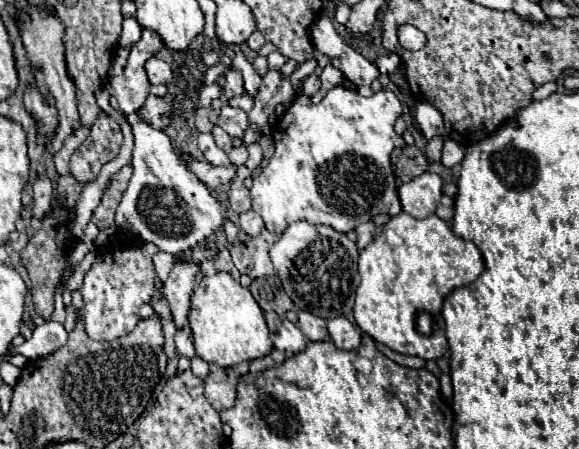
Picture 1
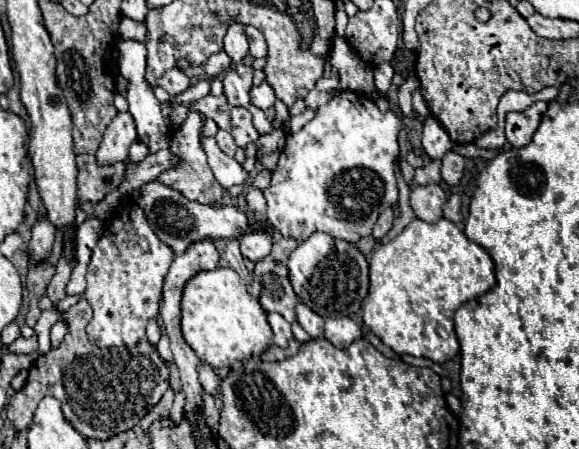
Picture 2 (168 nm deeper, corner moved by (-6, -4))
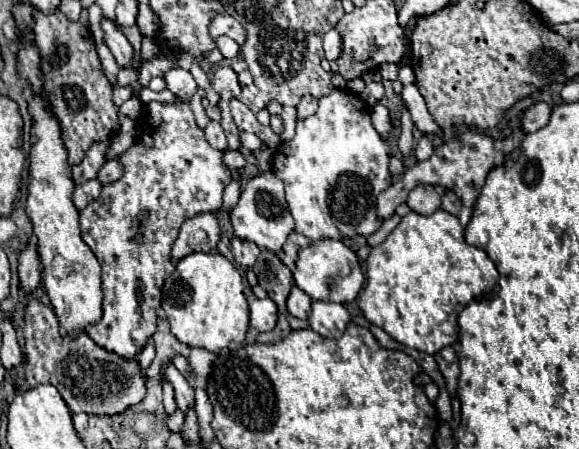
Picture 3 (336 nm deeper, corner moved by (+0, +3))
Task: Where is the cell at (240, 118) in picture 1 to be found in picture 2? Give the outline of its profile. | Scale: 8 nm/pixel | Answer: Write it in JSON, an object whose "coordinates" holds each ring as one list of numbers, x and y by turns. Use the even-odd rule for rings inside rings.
{"coordinates":[[233,107,231,109,231,123,233,123,231,135,239,147,245,149,247,143,253,143,259,139,259,133,251,121,251,113,245,107]]}

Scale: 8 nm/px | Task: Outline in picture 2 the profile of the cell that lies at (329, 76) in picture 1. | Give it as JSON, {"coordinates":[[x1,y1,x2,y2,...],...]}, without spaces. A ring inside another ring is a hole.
{"coordinates":[[307,109,305,113,301,113,301,115,297,115,297,117,289,117,287,121,285,121,285,129,289,131,289,133,297,133,307,121,311,121,313,119,313,111,311,109]]}

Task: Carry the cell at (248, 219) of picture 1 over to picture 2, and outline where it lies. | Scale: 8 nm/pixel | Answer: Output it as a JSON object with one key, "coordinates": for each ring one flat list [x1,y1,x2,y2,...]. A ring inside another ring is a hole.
{"coordinates":[[253,229,253,231,249,231,249,233,245,233,241,239,239,239,239,243,241,243,241,253,243,253,243,257,247,257,249,261,253,261,253,263,257,263,257,261,261,261,265,255,269,255,269,251,271,251,271,235,269,233,265,233,265,231,259,231,259,229]]}

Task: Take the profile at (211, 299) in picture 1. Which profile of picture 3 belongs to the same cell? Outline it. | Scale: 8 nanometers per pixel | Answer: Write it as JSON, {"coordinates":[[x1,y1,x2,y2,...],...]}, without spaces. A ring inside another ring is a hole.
{"coordinates":[[195,252,179,260,167,278,167,288,163,286,163,310,179,342,215,354,231,344,243,344,251,328,243,278,221,254]]}

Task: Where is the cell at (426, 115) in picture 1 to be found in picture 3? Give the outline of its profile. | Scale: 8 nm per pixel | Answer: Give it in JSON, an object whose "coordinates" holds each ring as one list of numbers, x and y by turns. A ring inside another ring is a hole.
{"coordinates":[[425,134,419,142,417,142,417,146,415,146,415,156,417,156,417,160,427,160,431,154,433,154,433,144,431,144,431,136,429,134]]}

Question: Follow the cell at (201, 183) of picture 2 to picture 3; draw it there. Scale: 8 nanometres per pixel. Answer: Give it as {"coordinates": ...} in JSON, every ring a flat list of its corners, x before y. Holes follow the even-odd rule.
{"coordinates":[[151,102,147,104,145,116,139,120,139,124,143,124,141,138,121,154,125,166,123,178,103,186,101,196,85,210,81,210,81,236,97,256,103,270,103,316,95,324,89,324,85,332,101,348,117,352,125,358,133,358,157,328,155,308,161,302,165,274,171,274,175,270,169,252,181,224,195,214,219,210,223,204,223,188,231,180,229,170,221,164,221,152,211,148,205,140,203,130,197,128,189,102,173,106]]}

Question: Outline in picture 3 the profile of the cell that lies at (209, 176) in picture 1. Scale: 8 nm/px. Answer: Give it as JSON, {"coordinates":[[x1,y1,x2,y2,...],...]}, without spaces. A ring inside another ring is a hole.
{"coordinates":[[115,156,113,160,107,160,107,162,101,166,99,174,97,174,97,178,101,180,101,184,111,184,111,182,119,180,121,176,123,176,123,164,121,164,121,156]]}

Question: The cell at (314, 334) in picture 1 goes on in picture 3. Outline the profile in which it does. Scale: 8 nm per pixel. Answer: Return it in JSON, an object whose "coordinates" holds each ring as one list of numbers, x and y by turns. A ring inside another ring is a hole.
{"coordinates":[[297,286,291,290,289,298,287,298,287,310,291,316,295,318,301,318,301,320,307,320,309,314,311,314,311,298,299,290]]}

